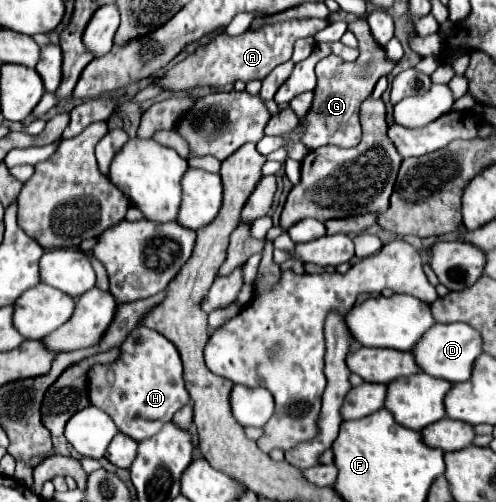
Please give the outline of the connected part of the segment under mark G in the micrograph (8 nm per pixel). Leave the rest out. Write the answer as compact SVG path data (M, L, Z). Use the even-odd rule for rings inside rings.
M356 20L348 24L348 30L354 32L354 36L358 38L360 56L354 62L344 62L338 56L326 56L316 64L318 84L314 88L314 102L310 106L310 112L302 118L304 124L302 144L306 144L306 148L310 150L326 144L334 144L342 148L352 148L354 144L358 144L362 136L362 128L358 120L360 104L372 94L378 78L388 76L394 68L394 64L388 62L384 48L378 46L378 42L372 38L366 20Z

